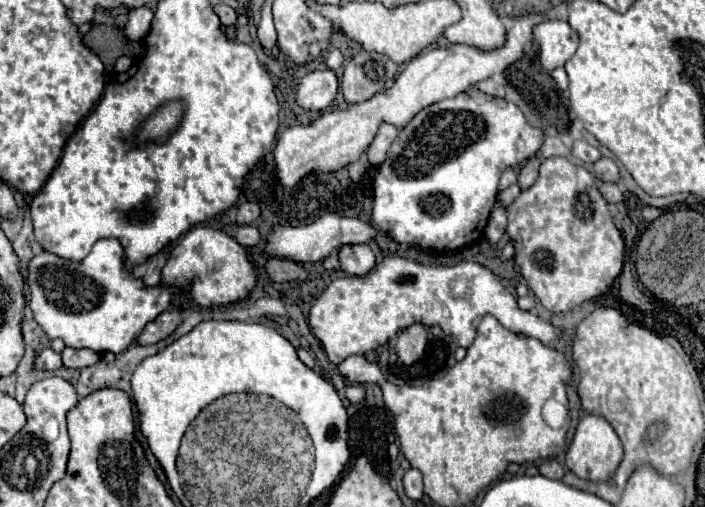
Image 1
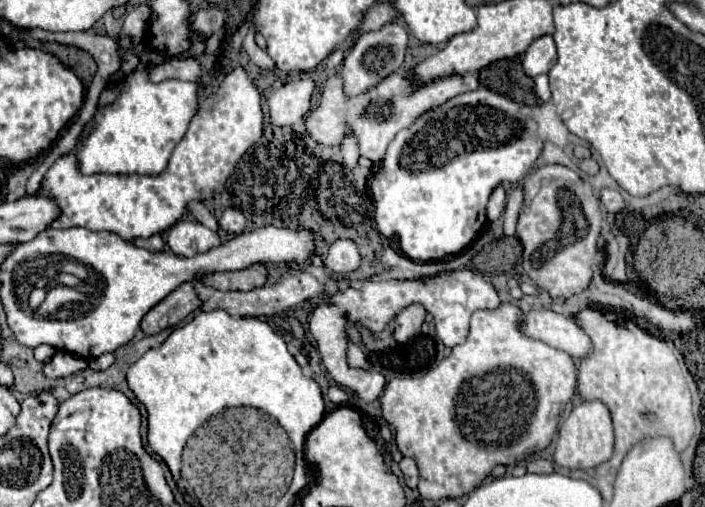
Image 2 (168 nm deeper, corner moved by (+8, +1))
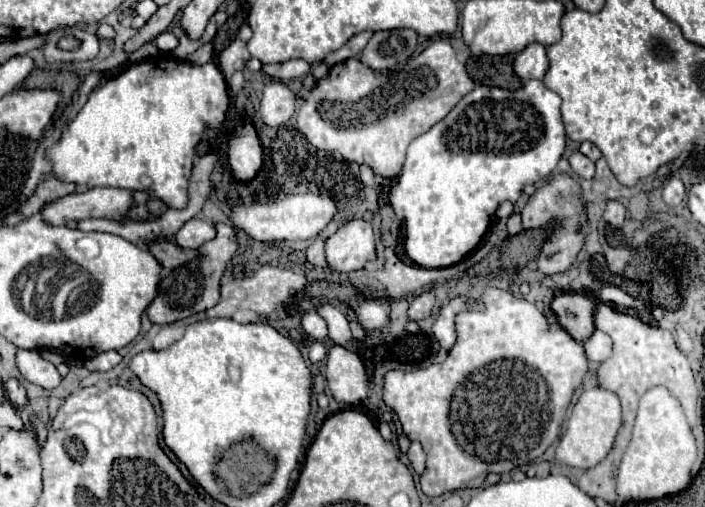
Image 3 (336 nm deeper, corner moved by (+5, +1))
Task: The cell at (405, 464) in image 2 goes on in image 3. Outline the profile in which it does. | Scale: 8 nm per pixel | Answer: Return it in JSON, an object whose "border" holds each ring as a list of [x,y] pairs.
{"border":[[[411,441],[411,447],[409,447],[407,455],[409,455],[409,461],[411,461],[413,469],[415,469],[417,473],[423,473],[423,469],[425,469],[425,453],[423,453],[421,443]]]}

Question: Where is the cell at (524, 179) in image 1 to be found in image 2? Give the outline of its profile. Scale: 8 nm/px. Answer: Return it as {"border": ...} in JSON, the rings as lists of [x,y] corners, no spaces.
{"border":[[[514,187],[508,195],[506,201],[506,213],[504,213],[504,235],[506,237],[514,237],[516,231],[516,219],[518,219],[518,211],[522,207],[524,201],[524,189],[522,187]]]}

